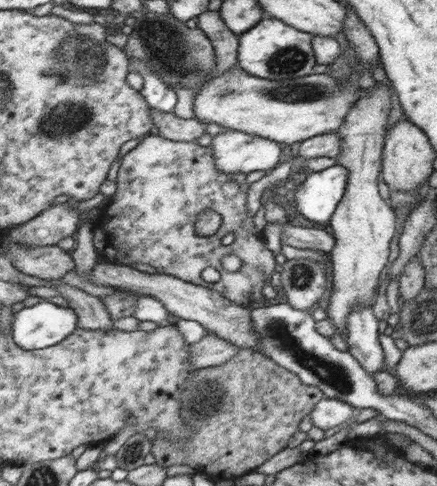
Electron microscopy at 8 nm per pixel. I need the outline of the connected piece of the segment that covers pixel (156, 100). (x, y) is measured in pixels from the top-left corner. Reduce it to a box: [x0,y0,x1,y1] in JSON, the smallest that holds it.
[129,58,176,113]

